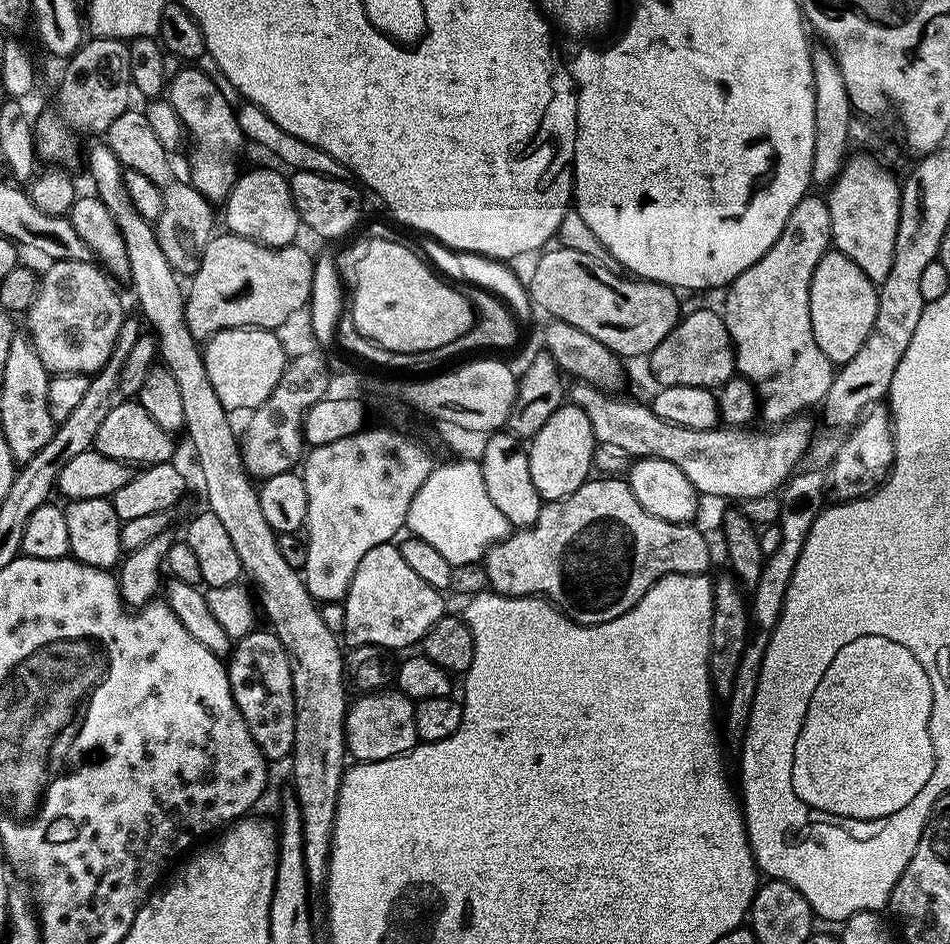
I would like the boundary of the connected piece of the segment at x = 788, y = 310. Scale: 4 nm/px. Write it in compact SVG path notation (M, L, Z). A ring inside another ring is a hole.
M809 194L802 198L802 202L798 202L798 206L794 206L794 214L790 214L790 218L778 238L778 242L774 242L774 246L770 246L768 253L762 258L758 258L758 262L754 262L754 266L750 266L750 270L746 270L739 278L727 285L726 293L728 292L728 297L724 300L722 315L736 353L736 372L744 376L756 387L759 404L758 412L762 420L764 416L765 422L768 423L765 425L779 426L787 424L789 420L807 413L804 412L807 408L812 408L815 404L817 407L823 401L825 394L830 390L830 382L834 375L834 365L831 360L826 358L826 354L822 354L822 350L818 350L818 342L814 342L814 330L810 326L810 282L814 274L814 266L818 266L818 262L824 257L824 253L829 251L831 244L832 227L830 226L830 210L828 209L827 199L823 195L815 196L815 194Z

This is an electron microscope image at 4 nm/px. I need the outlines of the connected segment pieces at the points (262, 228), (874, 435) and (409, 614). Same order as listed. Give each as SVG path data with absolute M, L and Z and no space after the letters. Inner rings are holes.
M252 168L237 175L227 200L222 204L224 224L228 227L225 229L231 235L250 238L267 248L286 248L295 241L292 239L302 232L300 215L292 201L289 177L280 172L272 168Z
M873 406L860 417L859 424L851 429L840 440L840 449L836 451L836 459L830 465L830 492L837 501L859 500L862 496L870 496L887 481L889 472L893 471L892 459L896 455L894 436L892 435L892 418L889 409L884 406Z
M395 543L374 546L350 582L344 605L342 636L349 645L369 644L395 650L419 645L428 631L446 615L441 589L430 586L410 570Z

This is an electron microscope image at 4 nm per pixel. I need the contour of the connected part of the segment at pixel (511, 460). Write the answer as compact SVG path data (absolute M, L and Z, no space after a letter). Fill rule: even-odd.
M508 430L495 431L483 442L484 449L478 455L478 463L490 502L498 506L498 511L513 529L530 527L538 518L542 501L538 490L534 490L534 478L530 478L530 462L525 445Z

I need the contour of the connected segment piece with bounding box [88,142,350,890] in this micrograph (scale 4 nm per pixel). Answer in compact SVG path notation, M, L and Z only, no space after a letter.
M100 142L88 152L88 176L92 179L94 194L114 214L114 222L120 231L122 242L126 246L126 258L130 262L130 283L136 300L140 303L139 315L152 323L151 329L156 335L159 344L159 359L163 367L174 374L174 382L178 382L178 394L182 394L182 414L184 415L183 431L188 432L188 440L196 451L196 464L200 467L200 476L204 479L204 496L208 499L207 511L213 512L222 522L226 534L230 534L230 542L234 542L234 550L238 553L240 567L245 577L252 579L251 587L254 589L255 599L262 609L262 616L269 620L271 631L276 633L281 640L282 646L289 658L289 666L293 678L293 702L294 702L294 738L290 755L292 762L292 784L296 800L302 810L302 858L306 858L306 878L309 889L323 889L328 882L328 863L332 853L332 835L334 834L334 822L336 821L336 807L338 806L338 790L346 771L346 749L344 747L344 719L348 713L350 703L349 689L346 687L344 674L344 662L346 659L345 649L340 649L342 640L323 622L320 613L321 605L308 593L304 585L304 577L294 566L290 566L285 558L282 558L282 550L279 549L278 534L266 522L262 514L262 502L257 485L253 477L244 469L244 455L240 452L240 440L238 432L232 429L228 421L229 409L218 402L218 394L214 394L214 386L210 382L210 374L206 374L206 362L202 353L201 345L190 334L184 317L184 302L186 299L185 289L180 288L181 277L166 262L166 254L162 254L162 246L158 246L156 229L153 221L142 218L126 194L124 182L125 167L114 154L114 150L108 148L107 143Z

